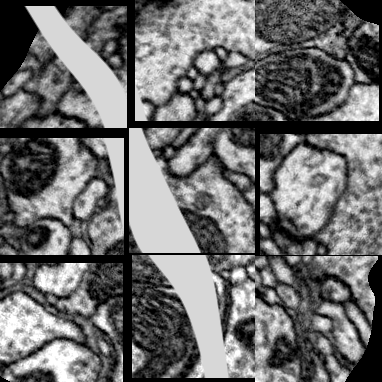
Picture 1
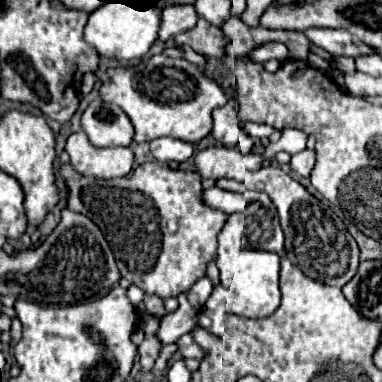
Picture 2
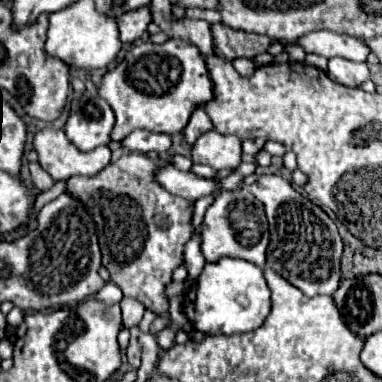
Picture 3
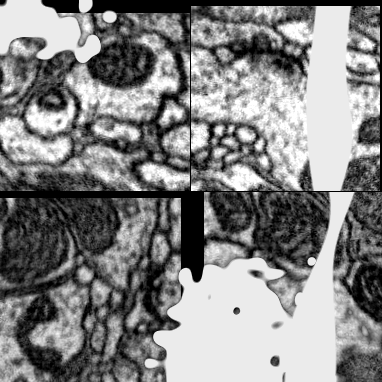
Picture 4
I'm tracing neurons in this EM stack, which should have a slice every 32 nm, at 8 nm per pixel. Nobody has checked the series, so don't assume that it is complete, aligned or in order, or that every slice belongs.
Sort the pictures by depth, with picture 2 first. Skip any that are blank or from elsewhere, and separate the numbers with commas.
2, 1, 4, 3

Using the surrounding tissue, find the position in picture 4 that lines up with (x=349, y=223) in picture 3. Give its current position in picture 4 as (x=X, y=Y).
(x=357, y=209)

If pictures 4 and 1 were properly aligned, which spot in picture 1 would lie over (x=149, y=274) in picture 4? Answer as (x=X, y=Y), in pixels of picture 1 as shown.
(x=272, y=228)

